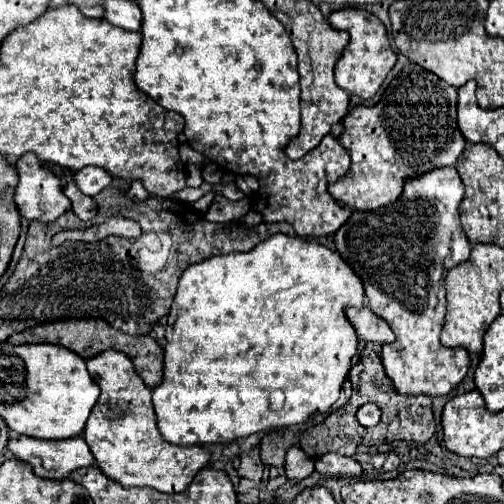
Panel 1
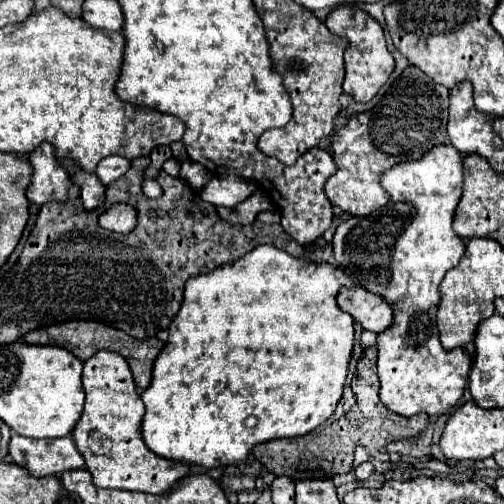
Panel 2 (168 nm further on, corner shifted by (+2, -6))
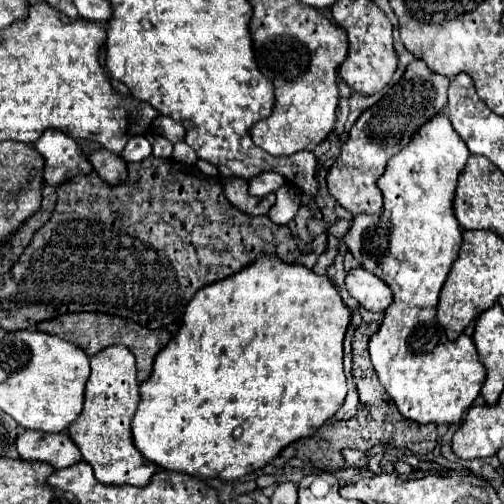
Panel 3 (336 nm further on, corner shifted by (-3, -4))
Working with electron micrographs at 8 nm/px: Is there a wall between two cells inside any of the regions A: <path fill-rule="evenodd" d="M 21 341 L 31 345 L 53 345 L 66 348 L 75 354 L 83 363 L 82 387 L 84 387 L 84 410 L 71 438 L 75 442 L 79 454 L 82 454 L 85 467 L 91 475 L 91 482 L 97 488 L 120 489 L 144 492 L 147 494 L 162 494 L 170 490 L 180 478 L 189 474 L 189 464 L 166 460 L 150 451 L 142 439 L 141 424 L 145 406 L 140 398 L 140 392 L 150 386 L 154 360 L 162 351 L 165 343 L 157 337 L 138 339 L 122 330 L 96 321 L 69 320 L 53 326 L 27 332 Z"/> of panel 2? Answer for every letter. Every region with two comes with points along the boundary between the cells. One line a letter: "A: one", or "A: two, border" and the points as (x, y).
A: two, border (82, 362), (99, 349), (116, 351), (127, 361), (134, 383), (140, 391)

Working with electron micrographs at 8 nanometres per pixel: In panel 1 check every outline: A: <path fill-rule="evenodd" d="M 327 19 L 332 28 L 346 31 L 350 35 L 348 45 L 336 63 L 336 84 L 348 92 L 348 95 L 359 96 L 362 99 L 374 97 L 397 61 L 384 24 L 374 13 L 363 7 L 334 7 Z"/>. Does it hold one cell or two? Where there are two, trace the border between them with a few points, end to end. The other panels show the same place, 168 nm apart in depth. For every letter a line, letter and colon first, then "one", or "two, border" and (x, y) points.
A: one

